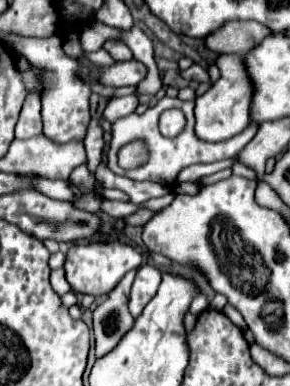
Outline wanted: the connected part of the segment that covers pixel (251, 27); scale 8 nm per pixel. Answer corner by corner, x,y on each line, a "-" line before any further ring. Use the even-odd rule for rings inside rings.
225,22
219,30
205,38
205,46
217,54
241,54
245,56
261,38
269,36
259,22

